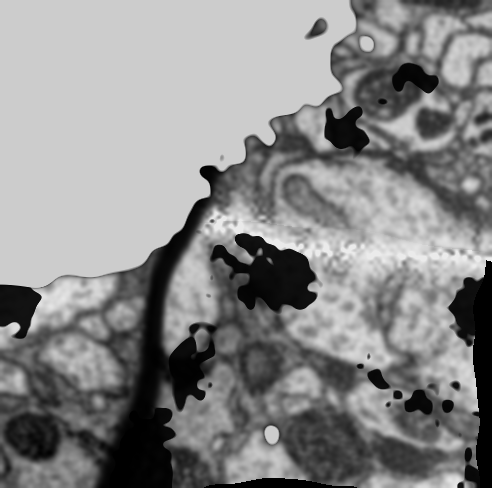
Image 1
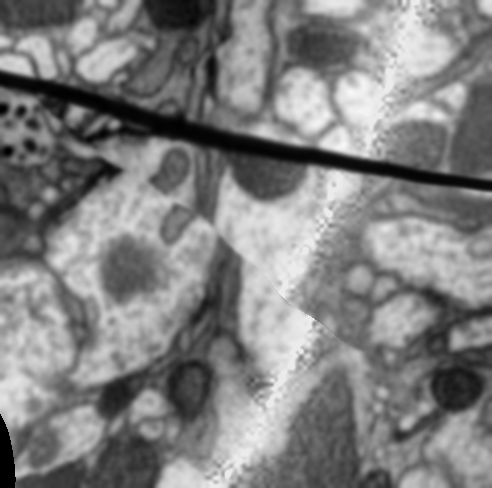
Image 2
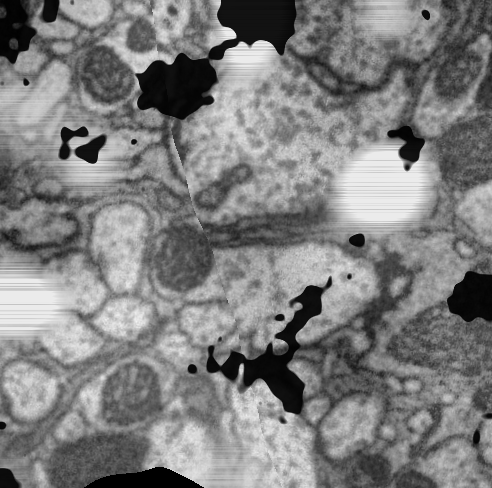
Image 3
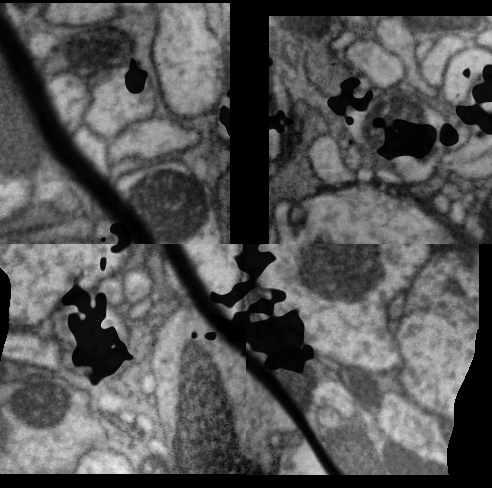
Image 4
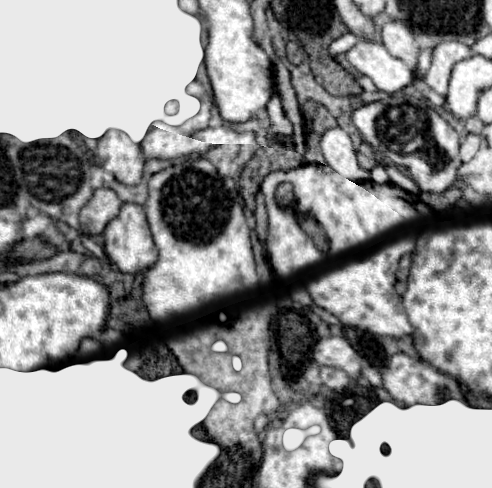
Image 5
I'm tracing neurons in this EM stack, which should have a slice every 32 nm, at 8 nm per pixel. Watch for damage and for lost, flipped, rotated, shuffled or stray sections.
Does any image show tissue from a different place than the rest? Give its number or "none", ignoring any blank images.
none

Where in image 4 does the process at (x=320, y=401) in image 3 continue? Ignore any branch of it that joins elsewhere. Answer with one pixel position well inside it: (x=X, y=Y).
(x=110, y=289)

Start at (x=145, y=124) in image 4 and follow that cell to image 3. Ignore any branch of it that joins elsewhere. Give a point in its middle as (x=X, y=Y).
(x=120, y=245)

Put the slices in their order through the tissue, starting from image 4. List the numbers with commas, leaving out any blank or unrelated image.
4, 5, 2, 1, 3

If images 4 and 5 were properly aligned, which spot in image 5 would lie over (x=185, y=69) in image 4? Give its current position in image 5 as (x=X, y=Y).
(x=235, y=80)

